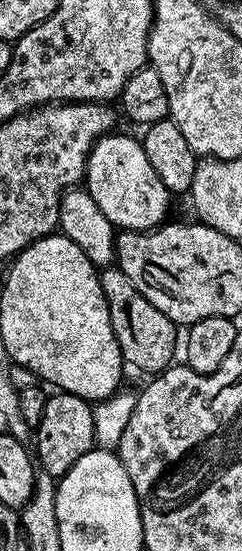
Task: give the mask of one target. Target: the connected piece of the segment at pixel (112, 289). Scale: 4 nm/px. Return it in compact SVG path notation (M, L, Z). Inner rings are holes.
M109 266L100 272L100 285L110 310L110 322L114 326L114 338L120 343L120 353L125 361L132 364L140 372L155 374L164 371L177 359L176 332L177 325L173 324L162 310L150 306L142 294L138 294L136 287L122 274L118 266ZM176 356L176 357L175 357Z

